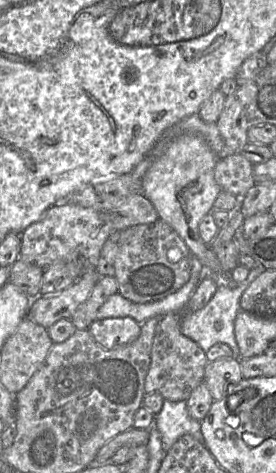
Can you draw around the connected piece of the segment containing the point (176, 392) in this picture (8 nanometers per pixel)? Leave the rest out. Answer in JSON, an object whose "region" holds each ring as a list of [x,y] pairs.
{"region":[[[169,313],[160,319],[156,327],[151,363],[145,378],[145,394],[158,391],[164,399],[187,401],[193,390],[204,381],[205,368],[208,364],[206,353],[192,339],[181,332],[181,314]]]}

